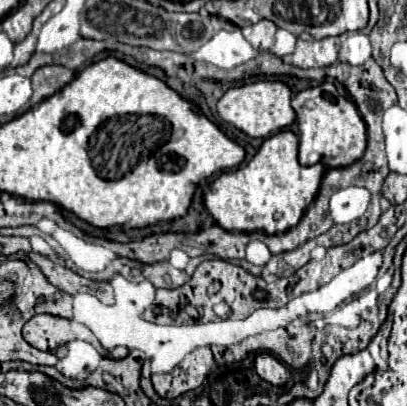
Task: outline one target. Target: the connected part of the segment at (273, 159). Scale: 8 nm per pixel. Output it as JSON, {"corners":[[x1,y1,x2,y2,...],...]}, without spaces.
{"corners":[[279,131,263,141,259,151,247,165,223,173,213,181,209,195,205,193,203,197,203,203,207,213,221,229,241,233,263,231,267,235,275,235,285,233,299,223,305,209,311,205,319,191,325,167,303,167,297,161,297,145,299,139,295,133]]}

